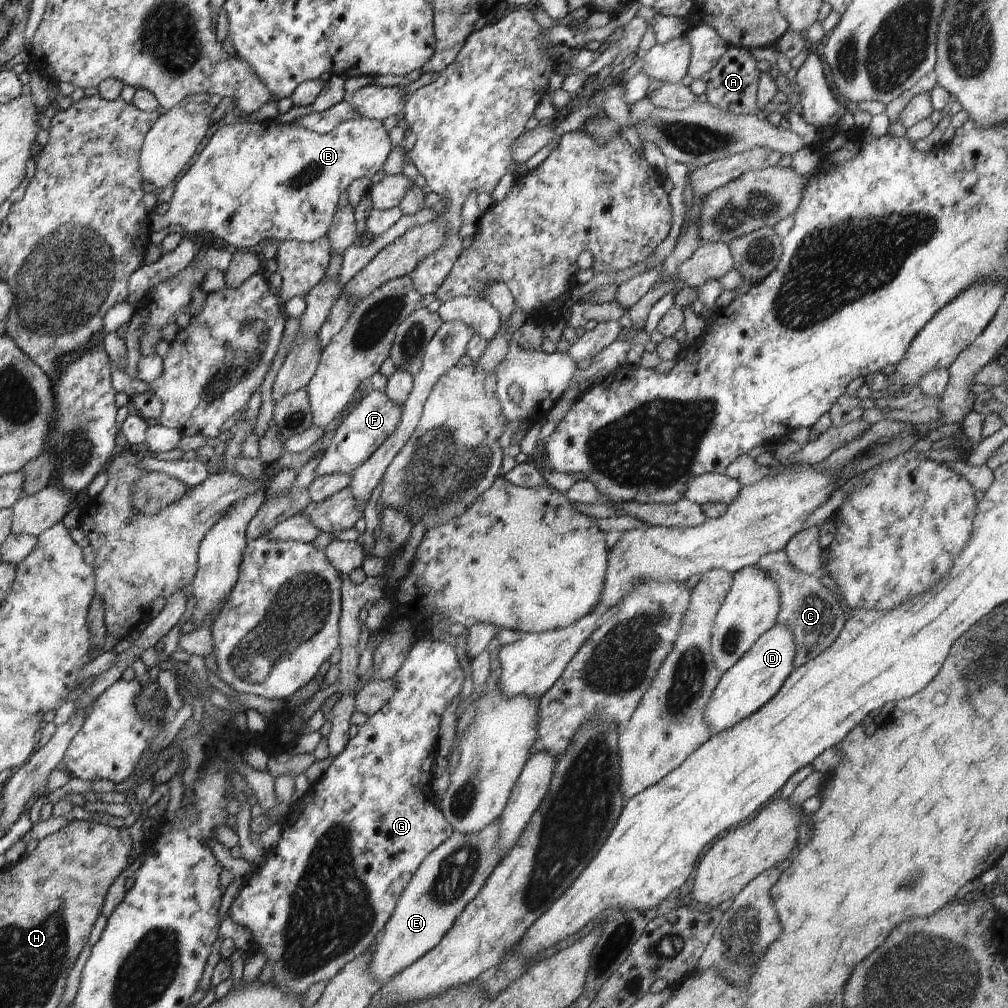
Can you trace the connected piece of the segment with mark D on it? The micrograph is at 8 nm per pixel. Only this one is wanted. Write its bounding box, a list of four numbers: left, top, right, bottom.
[705,624,794,734]

